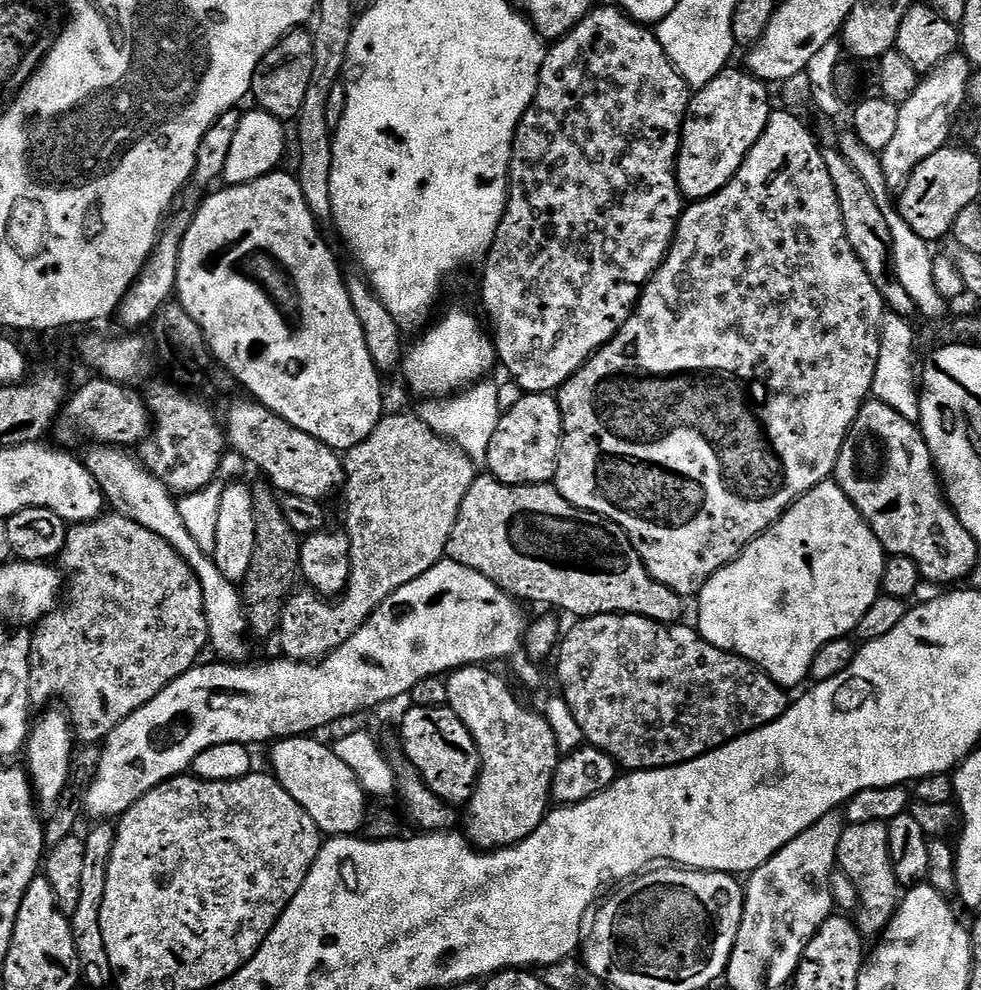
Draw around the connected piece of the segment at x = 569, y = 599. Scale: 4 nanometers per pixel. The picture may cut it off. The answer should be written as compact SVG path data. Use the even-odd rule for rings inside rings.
M491 474L477 475L476 481L470 486L470 490L460 507L458 522L452 531L446 556L447 559L458 562L462 566L466 566L470 570L490 578L490 582L494 582L503 592L508 593L509 596L517 601L533 600L536 604L549 604L552 608L561 608L562 611L576 616L572 618L601 616L607 612L625 612L642 618L650 618L659 624L679 624L685 619L685 601L678 593L666 586L662 586L662 582L658 582L648 573L642 558L638 554L638 550L634 550L634 546L630 542L628 535L622 530L622 526L618 526L614 521L608 520L604 516L587 512L581 508L575 508L573 504L566 502L566 498L562 498L562 494L552 484L503 484L501 480L496 480Z

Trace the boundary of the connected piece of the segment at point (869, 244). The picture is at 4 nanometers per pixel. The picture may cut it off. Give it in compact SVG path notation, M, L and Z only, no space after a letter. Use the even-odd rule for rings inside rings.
M825 147L823 153L826 170L830 170L830 182L834 182L834 190L838 194L838 206L842 210L846 238L850 242L854 254L858 254L862 266L866 266L866 274L870 274L870 282L874 282L874 286L878 286L878 294L882 294L887 311L905 318L911 317L910 314L914 312L912 299L906 294L902 282L898 280L896 267L892 265L892 239L887 215L878 206L878 202L874 202L874 194L870 194L870 190L866 190L866 182L862 182L862 178L854 170L854 166L850 166L850 162L846 162L839 147Z

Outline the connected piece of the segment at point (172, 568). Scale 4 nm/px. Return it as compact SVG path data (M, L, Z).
M101 514L94 520L87 520L84 524L71 525L68 529L64 549L61 550L58 560L63 571L70 577L70 591L67 593L66 603L57 607L55 612L50 613L39 621L31 633L32 653L30 654L30 690L28 691L28 699L33 705L44 704L43 706L48 706L56 702L56 699L61 696L65 704L63 704L63 707L72 722L75 739L81 745L99 745L108 739L109 734L118 725L126 722L126 718L130 718L130 714L134 714L134 710L146 706L159 692L166 690L166 686L170 686L170 682L174 682L179 676L190 671L191 668L197 667L198 661L201 659L201 657L199 658L200 651L203 648L207 649L210 644L208 623L204 613L204 591L192 567L176 553L174 546L170 546L170 542L158 538L158 534L146 530L146 526L138 526L138 522L122 515Z

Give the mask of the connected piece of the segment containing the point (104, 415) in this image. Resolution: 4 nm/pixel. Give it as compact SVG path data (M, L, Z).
M91 378L76 393L67 397L58 420L54 436L72 444L76 435L81 432L89 436L100 446L115 446L120 449L132 450L144 443L152 431L152 416L148 413L148 403L143 395L135 391L135 387L119 384L113 380Z

